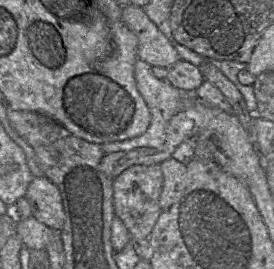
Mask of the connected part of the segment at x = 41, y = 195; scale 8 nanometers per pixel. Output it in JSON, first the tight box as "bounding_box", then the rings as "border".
{"bounding_box":[25,176,65,231],"border":[[[46,176],[34,177],[25,195],[32,216],[49,228],[61,231],[65,222],[62,197],[58,187]]]}

